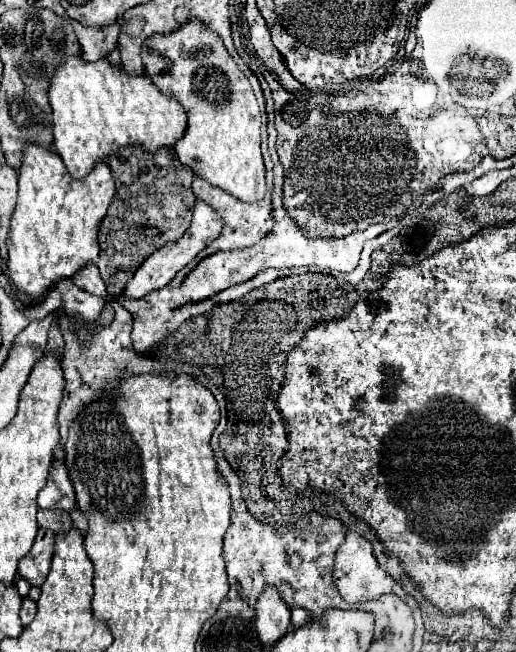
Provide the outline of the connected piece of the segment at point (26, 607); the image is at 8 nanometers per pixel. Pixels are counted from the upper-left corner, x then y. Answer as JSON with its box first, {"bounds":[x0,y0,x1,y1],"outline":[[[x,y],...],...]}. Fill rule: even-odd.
{"bounds":[20,598,36,626],"outline":[[[30,598],[22,600],[22,608],[20,608],[20,620],[24,626],[28,626],[36,616],[36,602]]]}

